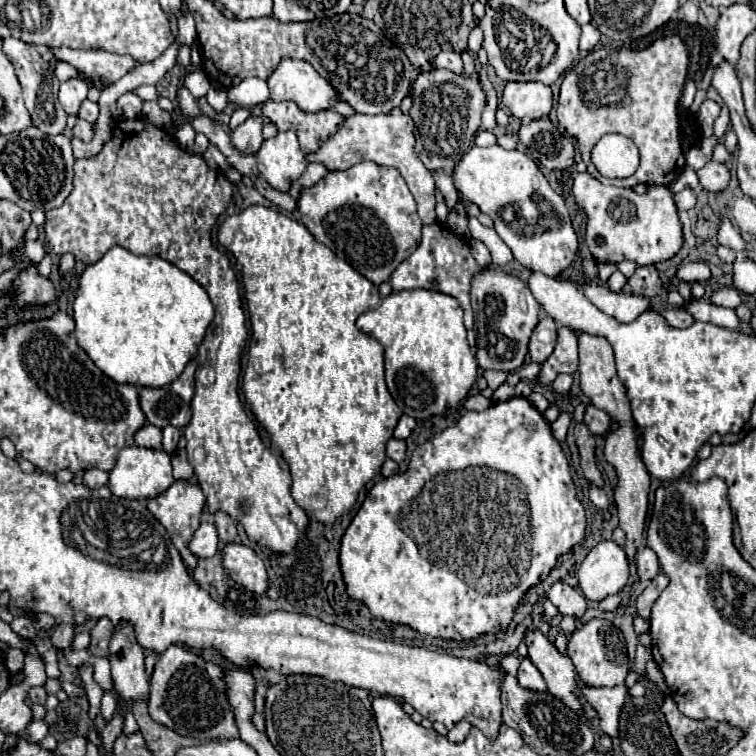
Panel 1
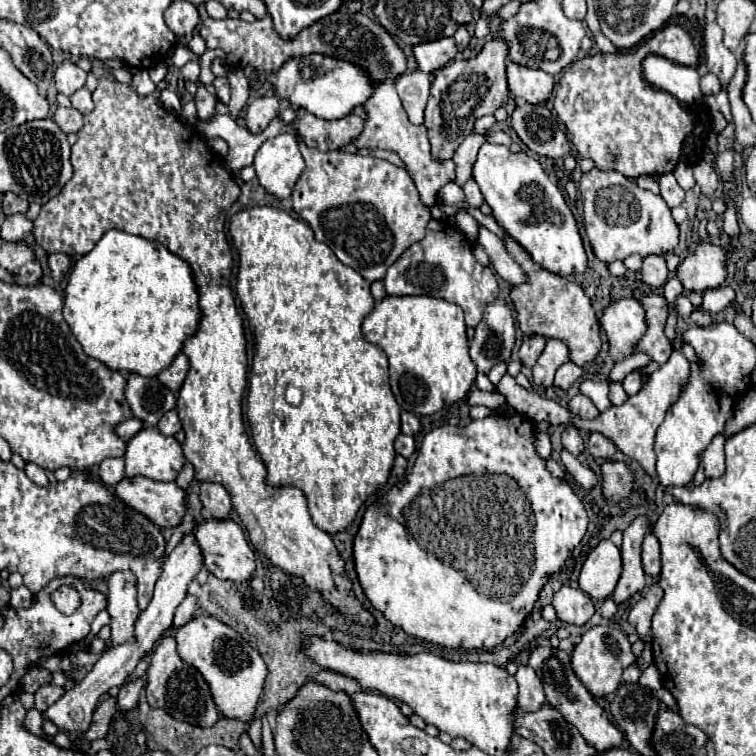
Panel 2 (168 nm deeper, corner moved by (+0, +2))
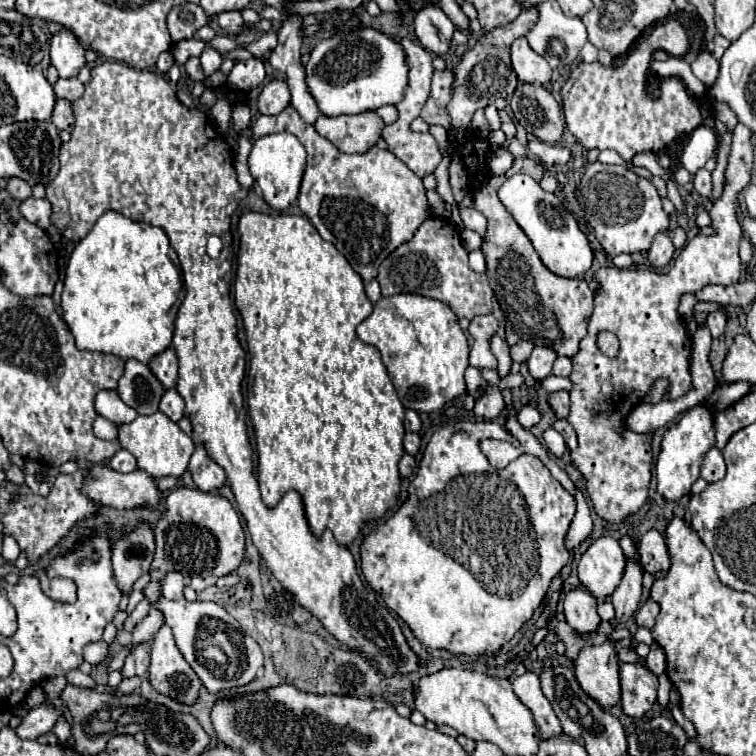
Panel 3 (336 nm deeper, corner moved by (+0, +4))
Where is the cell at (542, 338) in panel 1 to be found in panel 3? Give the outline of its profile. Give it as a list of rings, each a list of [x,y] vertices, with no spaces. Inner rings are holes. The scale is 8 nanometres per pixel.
[[[520,340],[520,342],[516,342],[514,346],[510,346],[510,356],[512,356],[512,360],[516,360],[516,362],[526,362],[526,360],[530,358],[532,348],[534,348],[534,344]]]

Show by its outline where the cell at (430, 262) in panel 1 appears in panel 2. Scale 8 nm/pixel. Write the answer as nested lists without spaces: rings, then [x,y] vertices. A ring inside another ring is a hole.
[[[430,220],[426,228],[426,236],[420,242],[412,244],[388,268],[384,286],[390,296],[426,294],[426,296],[436,296],[454,302],[464,310],[466,326],[472,328],[476,328],[476,324],[480,322],[484,304],[490,302],[490,298],[498,296],[498,282],[494,272],[488,266],[482,266],[474,258],[466,236],[458,228],[438,220]]]

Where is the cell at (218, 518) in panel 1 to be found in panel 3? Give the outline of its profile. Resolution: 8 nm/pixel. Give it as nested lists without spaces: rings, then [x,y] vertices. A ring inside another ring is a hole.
[[[202,444],[196,446],[196,450],[190,458],[188,470],[192,472],[194,484],[204,492],[216,492],[226,482],[224,468],[218,466],[216,462],[212,462],[212,458],[208,456],[208,452]]]

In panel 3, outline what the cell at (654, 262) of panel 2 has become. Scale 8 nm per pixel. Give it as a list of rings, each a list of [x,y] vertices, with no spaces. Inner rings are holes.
[[[660,232],[654,236],[654,242],[648,250],[648,260],[654,268],[664,268],[674,256],[674,244],[670,232]]]

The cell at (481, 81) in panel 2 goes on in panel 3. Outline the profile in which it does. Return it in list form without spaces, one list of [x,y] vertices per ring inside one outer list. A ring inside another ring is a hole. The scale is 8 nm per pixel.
[[[536,6],[524,8],[524,12],[510,24],[504,24],[500,28],[494,28],[492,32],[486,32],[474,48],[470,48],[462,62],[454,68],[456,82],[454,82],[454,94],[452,102],[448,104],[448,112],[452,118],[452,134],[468,134],[472,114],[478,108],[486,108],[486,104],[492,104],[496,96],[508,96],[510,88],[518,86],[516,72],[510,66],[510,46],[518,36],[524,36],[538,20]]]

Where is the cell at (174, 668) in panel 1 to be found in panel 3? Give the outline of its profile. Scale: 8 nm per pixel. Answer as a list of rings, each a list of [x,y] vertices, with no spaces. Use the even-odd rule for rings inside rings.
[[[162,626],[156,636],[152,638],[152,660],[150,660],[150,682],[152,686],[184,704],[192,704],[198,698],[198,690],[202,682],[198,680],[196,672],[190,668],[190,664],[180,654],[172,628]]]

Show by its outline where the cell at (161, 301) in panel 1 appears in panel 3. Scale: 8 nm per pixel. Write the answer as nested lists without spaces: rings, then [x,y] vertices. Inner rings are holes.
[[[106,210],[70,254],[62,292],[64,322],[74,334],[76,346],[80,350],[114,354],[122,360],[136,358],[142,364],[148,364],[150,356],[156,356],[170,346],[174,320],[184,300],[184,292],[186,288],[180,260],[176,250],[170,246],[168,234],[158,226],[132,220],[114,210]]]

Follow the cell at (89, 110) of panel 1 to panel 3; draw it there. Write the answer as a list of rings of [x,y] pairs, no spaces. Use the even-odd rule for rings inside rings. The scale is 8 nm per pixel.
[[[58,78],[54,84],[54,92],[58,98],[78,100],[78,98],[82,98],[84,84],[78,78]]]

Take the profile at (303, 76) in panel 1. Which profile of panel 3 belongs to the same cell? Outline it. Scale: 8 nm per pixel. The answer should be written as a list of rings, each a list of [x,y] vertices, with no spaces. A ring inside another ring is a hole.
[[[354,28],[320,40],[306,62],[306,82],[324,116],[360,114],[386,104],[398,104],[408,86],[406,50],[376,28]],[[350,42],[350,58],[348,58]]]

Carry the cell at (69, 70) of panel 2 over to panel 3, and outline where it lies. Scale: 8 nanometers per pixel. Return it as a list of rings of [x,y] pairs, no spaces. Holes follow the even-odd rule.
[[[62,26],[62,30],[50,38],[50,60],[62,78],[78,76],[78,70],[86,64],[84,48],[70,28]]]

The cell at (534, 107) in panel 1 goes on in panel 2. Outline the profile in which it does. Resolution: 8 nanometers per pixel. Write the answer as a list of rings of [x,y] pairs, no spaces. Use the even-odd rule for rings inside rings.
[[[508,62],[506,76],[510,94],[516,100],[524,100],[528,104],[548,102],[554,86],[552,74],[546,74],[542,70],[530,70],[524,66],[514,66],[514,62]]]

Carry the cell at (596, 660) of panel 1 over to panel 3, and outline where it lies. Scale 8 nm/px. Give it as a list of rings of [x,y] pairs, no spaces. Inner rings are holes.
[[[606,640],[600,646],[582,648],[580,656],[574,660],[574,672],[582,690],[602,708],[610,708],[620,702],[618,662],[612,640]]]

